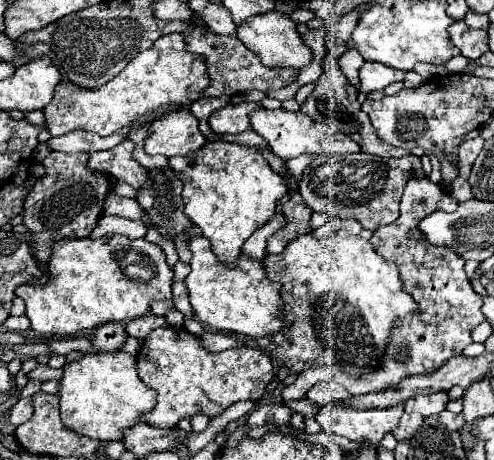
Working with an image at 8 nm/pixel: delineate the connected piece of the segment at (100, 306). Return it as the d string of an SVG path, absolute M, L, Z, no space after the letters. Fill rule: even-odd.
M104 235L100 239L62 239L52 249L48 263L52 281L46 287L20 285L16 295L26 303L26 317L40 335L78 335L104 323L128 323L150 311L150 303L172 297L174 273L166 265L166 253L146 239L128 239L126 235Z

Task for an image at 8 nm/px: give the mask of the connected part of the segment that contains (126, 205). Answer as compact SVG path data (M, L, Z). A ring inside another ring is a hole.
M112 191L110 195L106 195L104 215L120 215L120 217L126 217L126 219L132 219L132 221L142 221L144 209L134 199L120 197L118 193Z

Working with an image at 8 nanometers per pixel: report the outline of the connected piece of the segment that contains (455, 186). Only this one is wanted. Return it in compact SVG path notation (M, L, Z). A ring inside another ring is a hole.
M456 177L450 183L450 193L456 201L470 201L472 199L472 187L470 187L468 179L462 179L462 177Z

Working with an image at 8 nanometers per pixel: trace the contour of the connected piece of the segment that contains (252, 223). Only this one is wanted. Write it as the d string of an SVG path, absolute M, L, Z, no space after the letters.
M208 141L190 157L172 157L168 165L176 169L184 181L184 213L202 229L218 259L230 267L234 267L242 255L244 241L274 217L276 201L288 193L286 179L274 173L256 149L240 147L236 143Z

